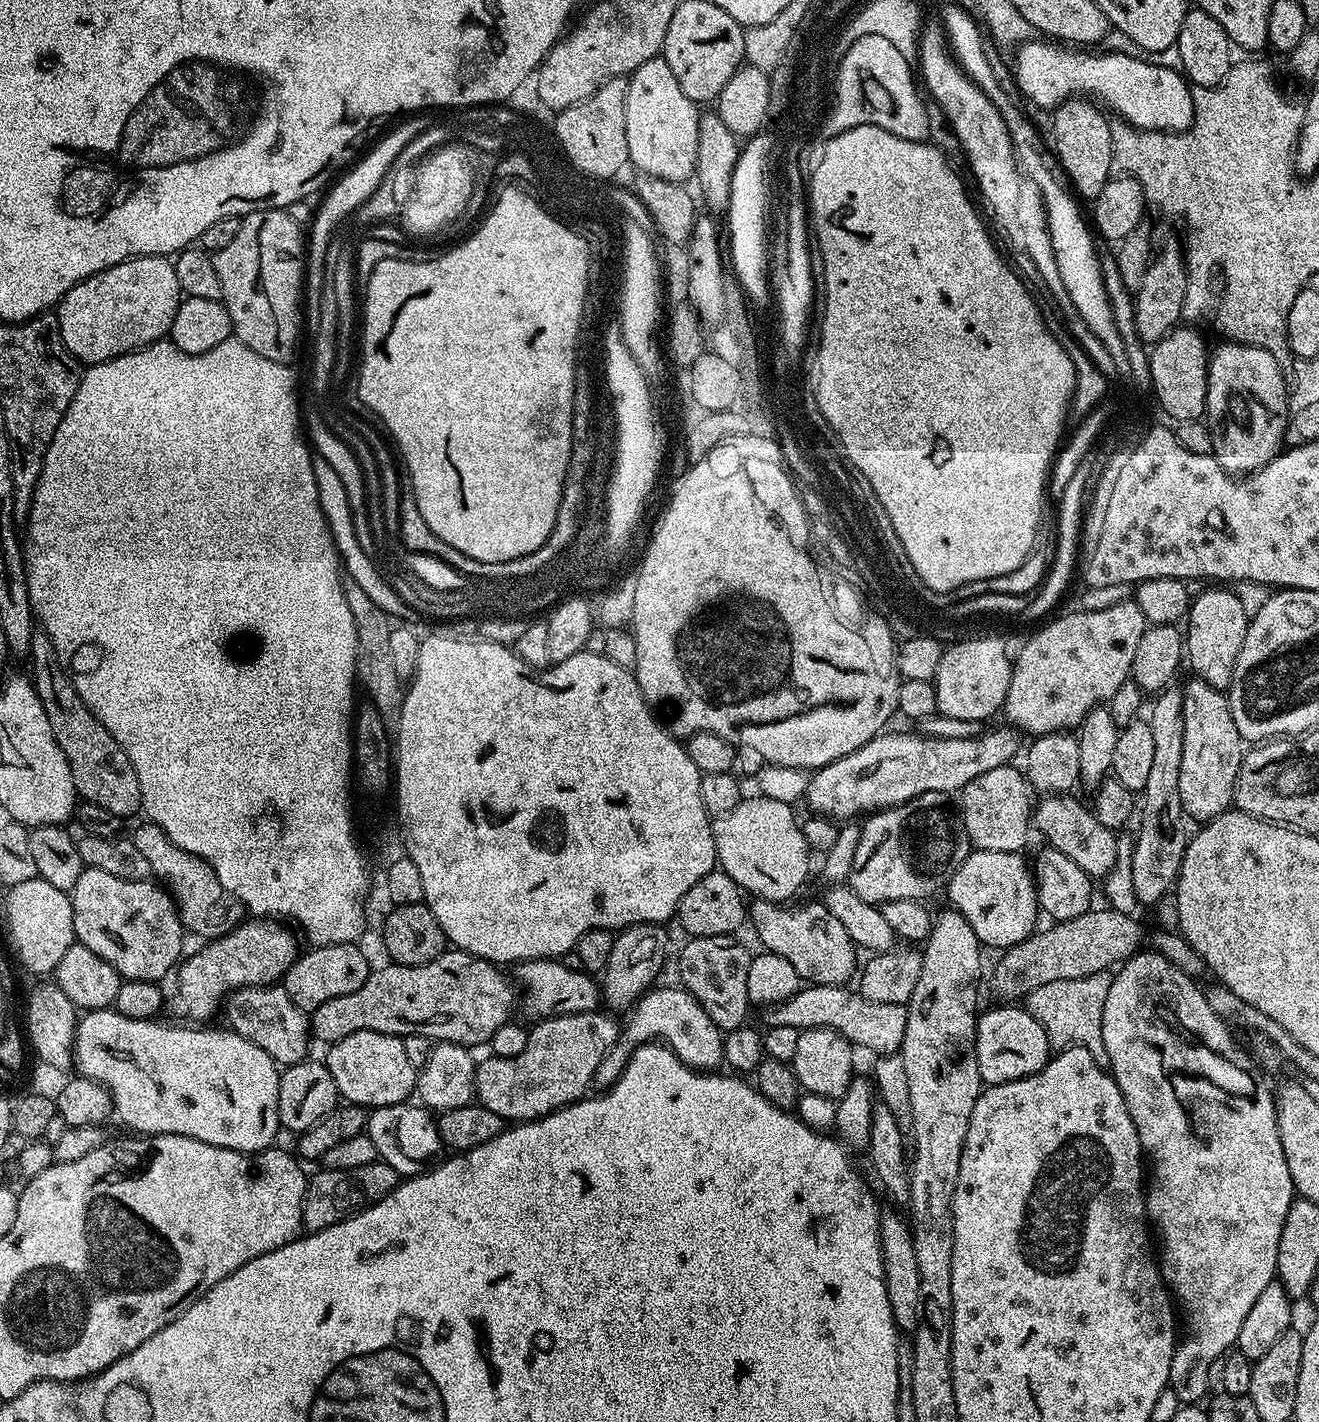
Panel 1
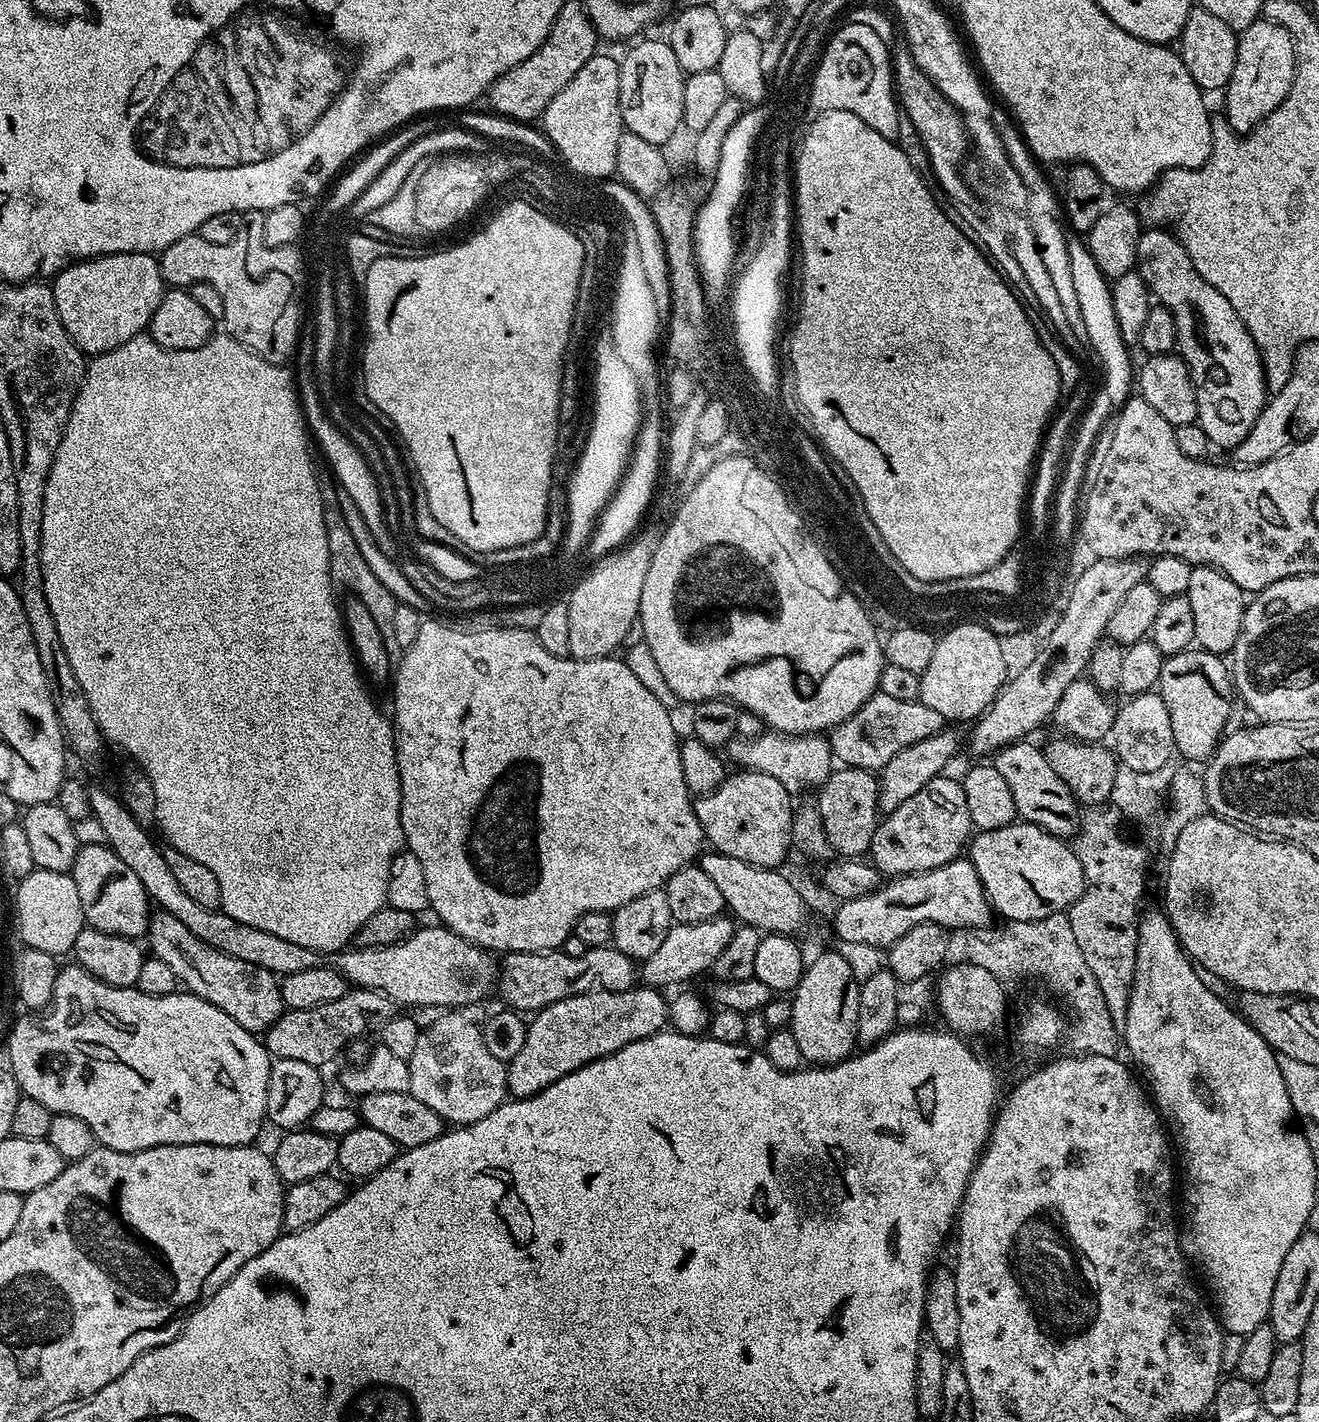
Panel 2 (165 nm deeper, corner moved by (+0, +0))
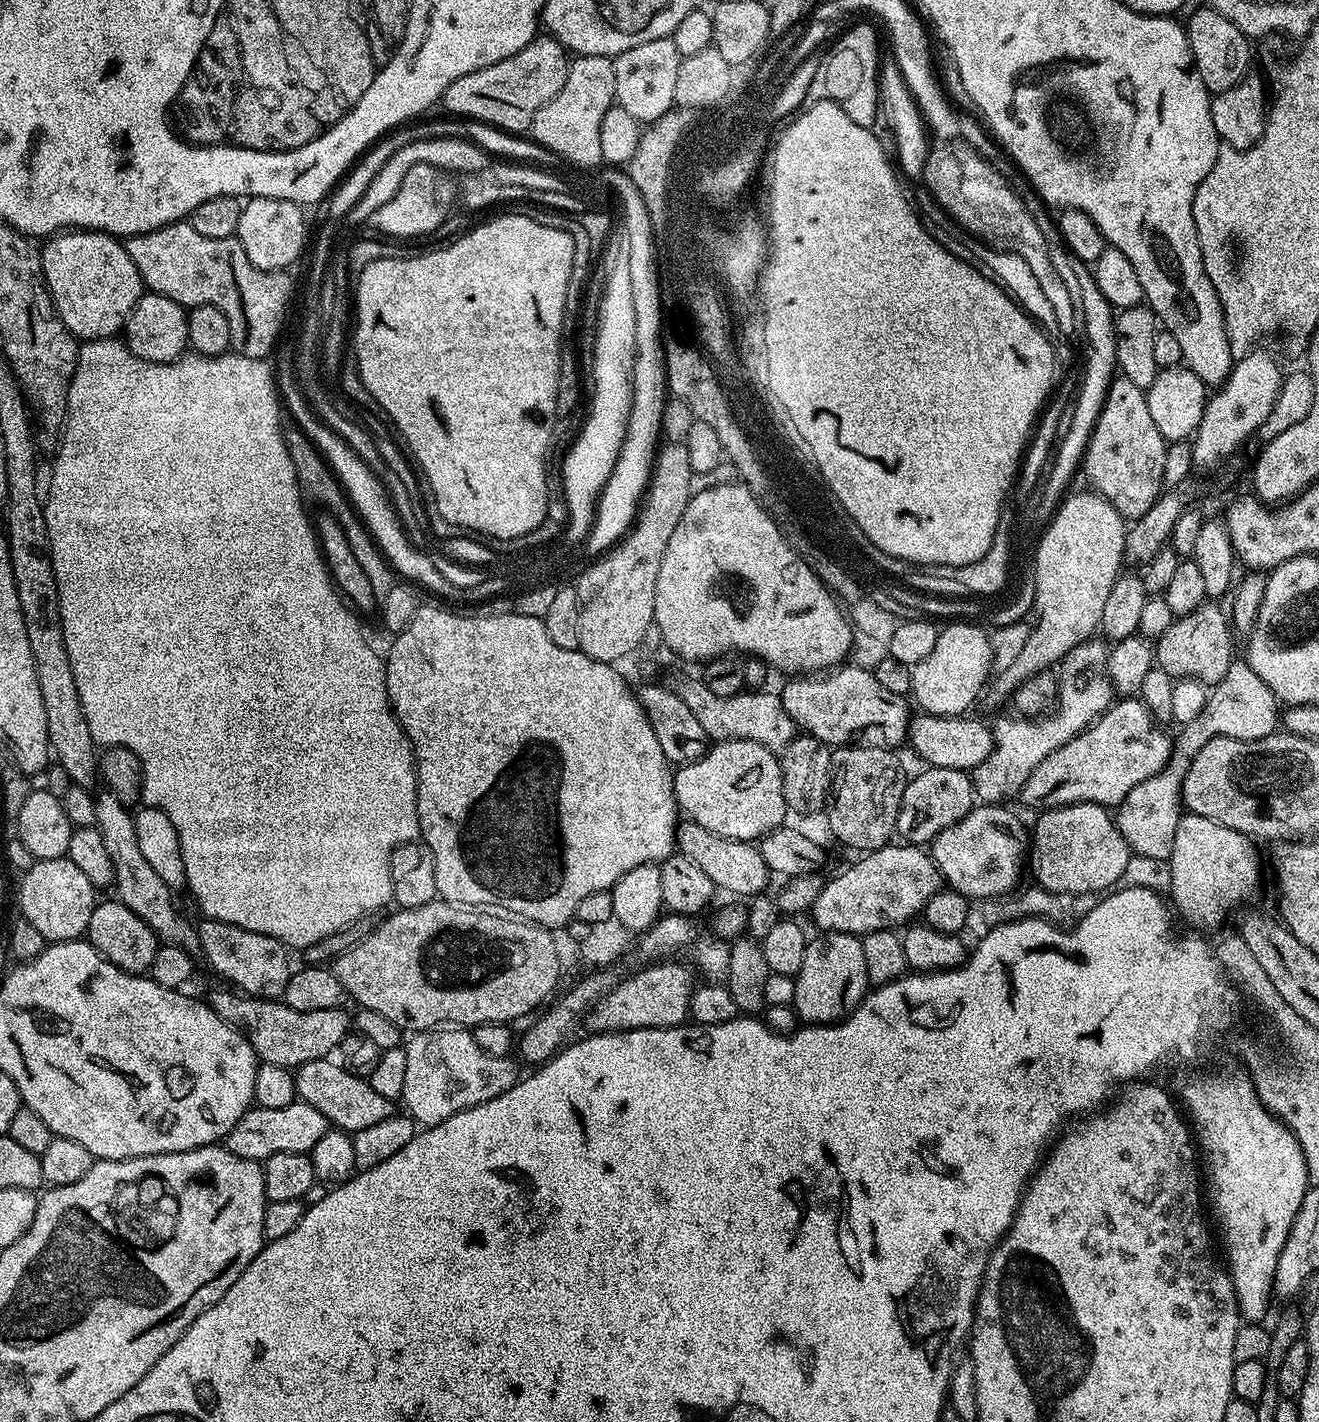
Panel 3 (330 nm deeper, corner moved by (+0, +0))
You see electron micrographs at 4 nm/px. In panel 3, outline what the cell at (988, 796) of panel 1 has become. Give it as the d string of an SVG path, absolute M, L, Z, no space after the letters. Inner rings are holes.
M1100 638L1086 640L1083 644L1074 646L1074 650L1067 652L1058 665L1058 686L1054 710L1035 718L1025 718L1023 715L1011 714L1012 716L1004 716L997 724L993 723L991 725L992 753L979 766L971 769L970 772L972 791L975 799L981 805L1003 805L1005 802L1008 802L1011 796L1012 798L1019 797L1021 790L1023 790L1023 784L1027 782L1030 774L1034 773L1035 767L1044 758L1051 754L1052 751L1058 750L1068 740L1079 736L1084 729L1096 723L1103 713L1112 707L1114 703L1114 689L1112 678L1108 671L1109 651L1109 645Z

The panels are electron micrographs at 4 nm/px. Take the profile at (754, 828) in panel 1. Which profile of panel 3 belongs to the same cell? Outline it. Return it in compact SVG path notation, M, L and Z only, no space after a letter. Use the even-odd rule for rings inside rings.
M722 740L713 743L705 756L675 769L672 785L677 809L687 819L698 822L698 826L706 826L706 830L711 830L713 834L722 834L722 838L759 842L767 832L781 827L785 823L784 815L790 812L784 801L782 770L777 753L758 742Z

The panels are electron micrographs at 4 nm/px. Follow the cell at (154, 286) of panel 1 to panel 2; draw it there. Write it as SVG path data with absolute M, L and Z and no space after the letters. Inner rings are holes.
M123 252L75 261L56 273L50 287L62 326L89 357L101 356L141 335L166 291L159 259L147 252Z

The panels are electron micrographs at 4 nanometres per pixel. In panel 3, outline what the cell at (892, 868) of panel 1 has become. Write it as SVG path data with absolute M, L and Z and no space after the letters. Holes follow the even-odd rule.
M945 768L923 769L916 777L909 779L904 785L902 806L896 819L896 832L901 841L917 846L928 846L936 835L946 827L952 827L974 807L972 778L962 770L946 770Z

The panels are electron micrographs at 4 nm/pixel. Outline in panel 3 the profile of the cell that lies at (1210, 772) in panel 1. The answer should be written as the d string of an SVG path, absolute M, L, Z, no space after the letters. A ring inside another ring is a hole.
M1205 602L1198 606L1196 610L1185 616L1177 616L1173 619L1170 630L1162 634L1154 644L1154 660L1163 672L1168 673L1173 678L1186 678L1199 680L1205 686L1213 686L1226 674L1227 668L1234 661L1232 654L1232 639L1234 633L1230 623L1230 616L1227 611L1219 608L1219 603Z

